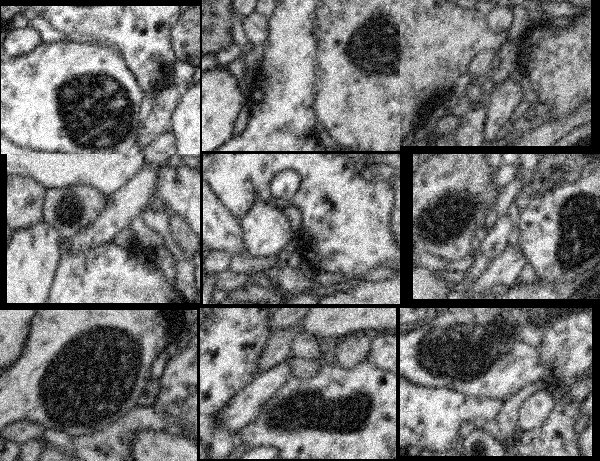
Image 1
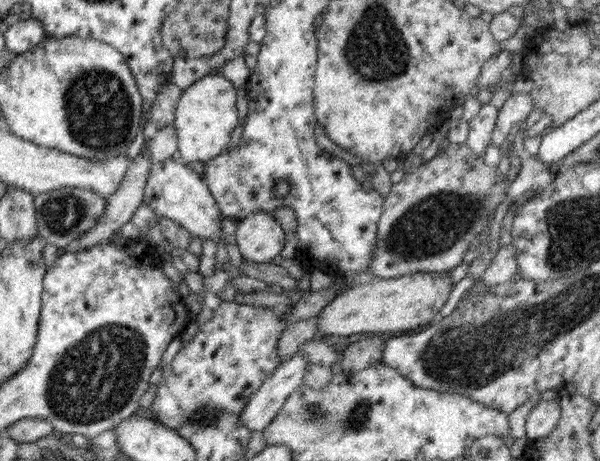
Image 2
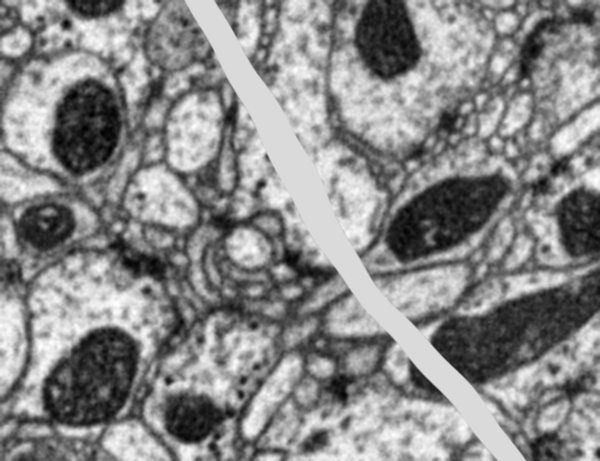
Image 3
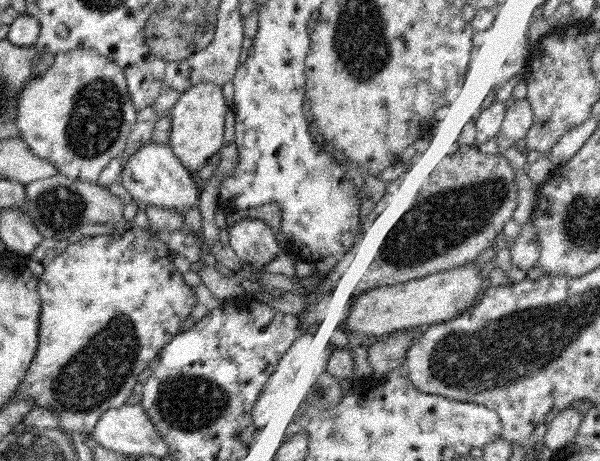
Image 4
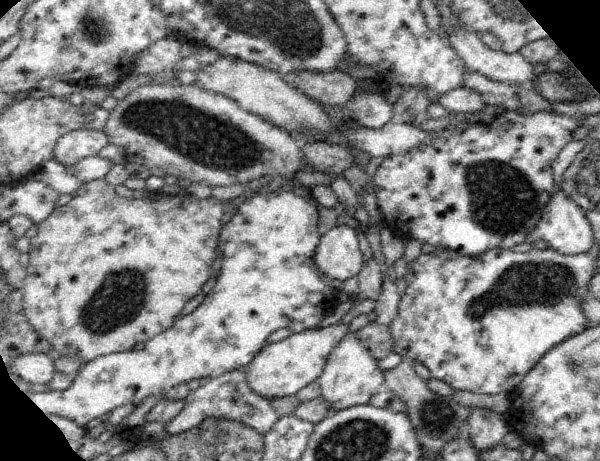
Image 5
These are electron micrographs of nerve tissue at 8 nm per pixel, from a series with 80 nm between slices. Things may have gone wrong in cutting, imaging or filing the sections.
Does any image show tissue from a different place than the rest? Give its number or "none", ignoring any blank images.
none

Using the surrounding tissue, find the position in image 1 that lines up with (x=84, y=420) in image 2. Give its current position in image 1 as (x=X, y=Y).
(x=80, y=422)

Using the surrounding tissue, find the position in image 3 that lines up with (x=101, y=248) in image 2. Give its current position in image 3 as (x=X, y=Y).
(x=84, y=259)

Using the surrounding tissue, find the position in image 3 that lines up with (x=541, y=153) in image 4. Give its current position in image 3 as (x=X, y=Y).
(x=542, y=146)

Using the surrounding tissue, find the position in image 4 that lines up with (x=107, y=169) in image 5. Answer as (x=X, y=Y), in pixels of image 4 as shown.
(x=479, y=129)

